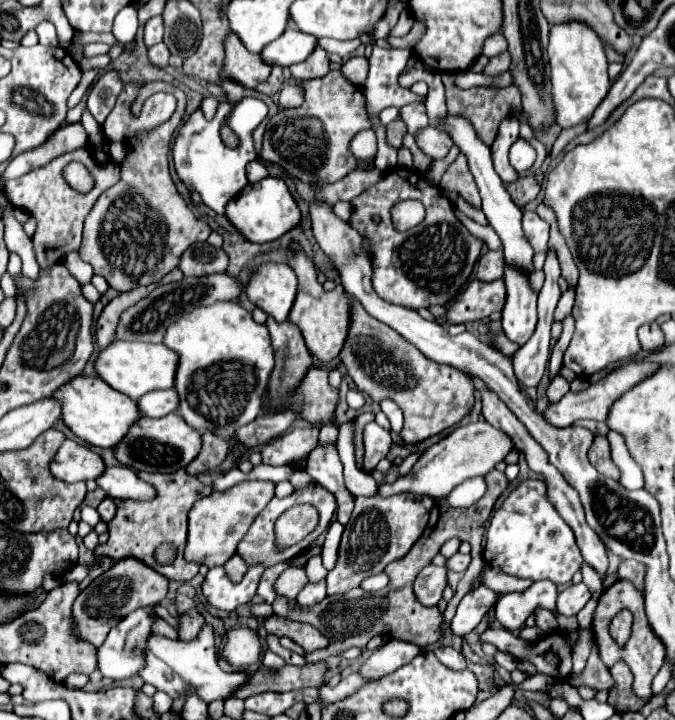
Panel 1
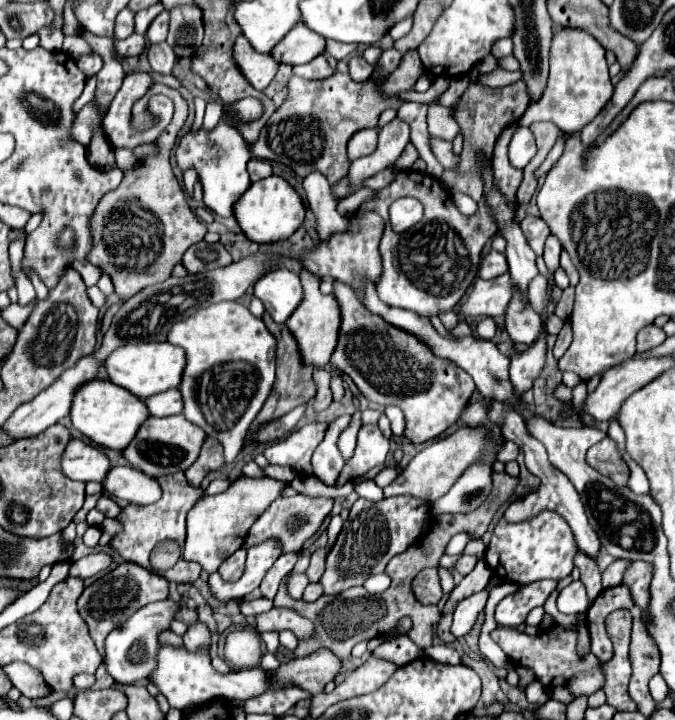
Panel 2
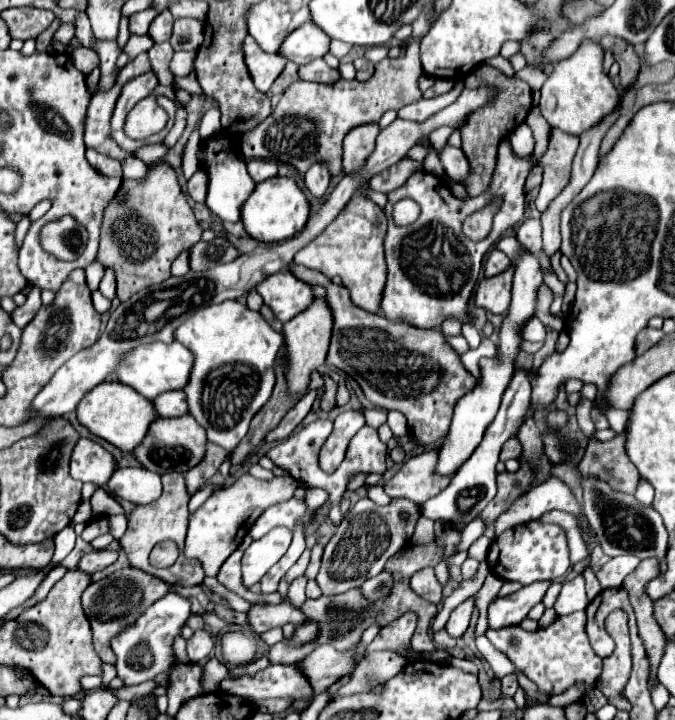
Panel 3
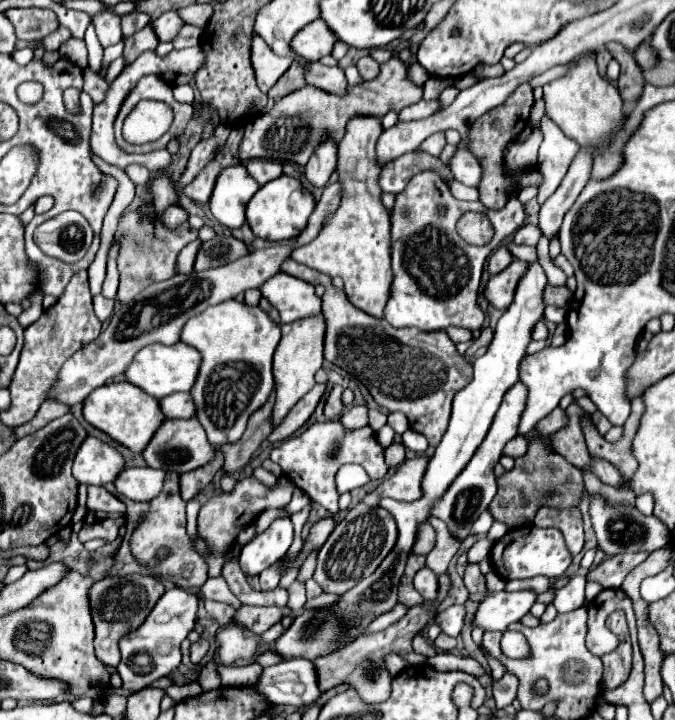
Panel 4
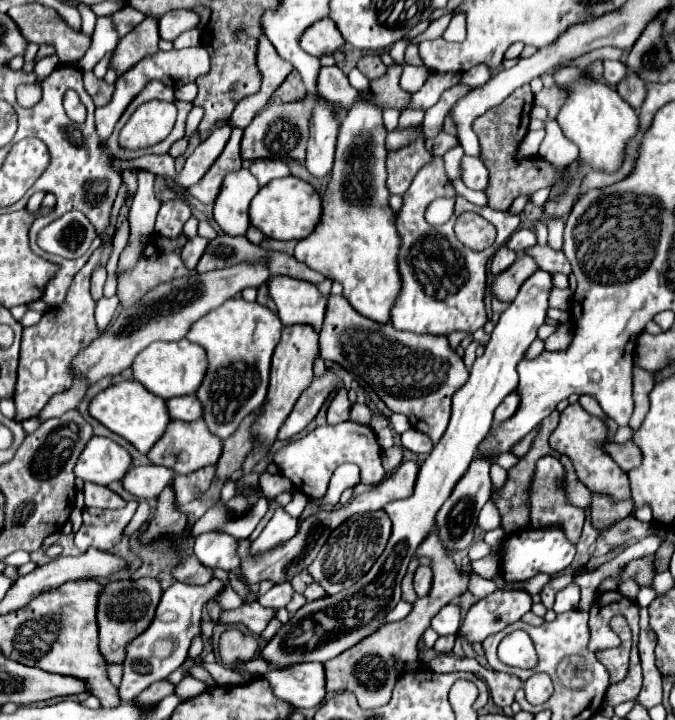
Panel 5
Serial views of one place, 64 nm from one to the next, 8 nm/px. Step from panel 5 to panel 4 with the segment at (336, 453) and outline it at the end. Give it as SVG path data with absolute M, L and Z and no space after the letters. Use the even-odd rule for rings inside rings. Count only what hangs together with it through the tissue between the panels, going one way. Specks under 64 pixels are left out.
M326 420L326 422L314 422L306 432L300 436L284 440L278 448L272 450L270 460L276 462L282 468L282 474L286 474L300 490L304 490L312 500L320 506L324 506L330 512L338 512L338 508L328 508L328 500L336 500L336 488L334 488L334 474L336 470L346 462L356 462L363 466L370 480L382 480L388 472L384 464L384 448L376 442L376 434L370 426L358 428L358 430L346 430L338 420ZM340 448L336 456L332 456L332 450Z

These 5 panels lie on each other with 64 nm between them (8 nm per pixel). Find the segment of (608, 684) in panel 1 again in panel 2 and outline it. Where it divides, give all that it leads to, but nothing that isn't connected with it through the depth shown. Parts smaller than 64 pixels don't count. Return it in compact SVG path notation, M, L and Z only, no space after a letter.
M602 670L600 672L588 672L588 676L574 676L570 682L568 682L569 690L575 694L576 697L582 695L591 695L600 690L600 684L604 684L602 680Z

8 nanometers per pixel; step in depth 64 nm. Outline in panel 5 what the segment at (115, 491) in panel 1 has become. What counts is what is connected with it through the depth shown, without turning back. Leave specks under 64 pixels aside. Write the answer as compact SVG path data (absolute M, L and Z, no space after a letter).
M134 466L132 472L128 472L124 476L122 486L134 496L134 498L142 498L142 500L152 500L158 498L160 492L172 484L174 480L174 470L172 468L164 468L164 466Z

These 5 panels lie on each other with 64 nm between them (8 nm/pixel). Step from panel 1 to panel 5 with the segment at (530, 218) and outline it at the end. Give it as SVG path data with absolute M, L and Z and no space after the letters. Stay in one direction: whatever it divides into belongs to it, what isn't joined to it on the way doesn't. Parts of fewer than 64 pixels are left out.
M516 230L510 240L506 242L508 248L515 252L523 251L528 246L533 246L537 243L537 237L532 230Z

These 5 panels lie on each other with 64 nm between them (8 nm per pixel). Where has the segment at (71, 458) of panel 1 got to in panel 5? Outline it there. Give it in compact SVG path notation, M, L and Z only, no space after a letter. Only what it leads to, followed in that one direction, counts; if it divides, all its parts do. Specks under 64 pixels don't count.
M94 436L76 462L76 476L84 482L120 482L132 468L132 456L114 440Z

